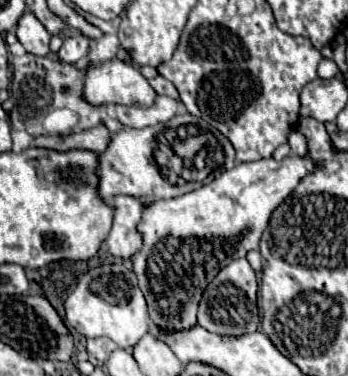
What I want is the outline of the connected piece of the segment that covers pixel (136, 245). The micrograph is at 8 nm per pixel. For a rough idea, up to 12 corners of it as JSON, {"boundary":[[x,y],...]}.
{"boundary":[[130,195],[108,203],[116,209],[104,243],[114,257],[132,259],[142,247],[136,229],[148,203]]}

